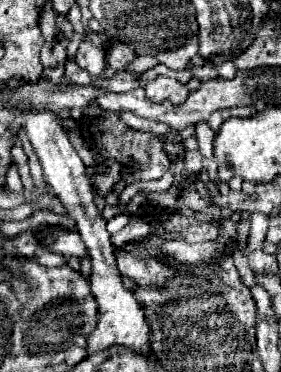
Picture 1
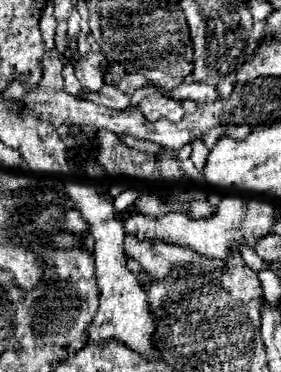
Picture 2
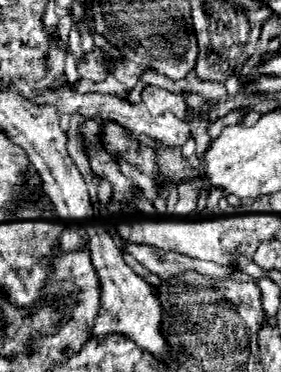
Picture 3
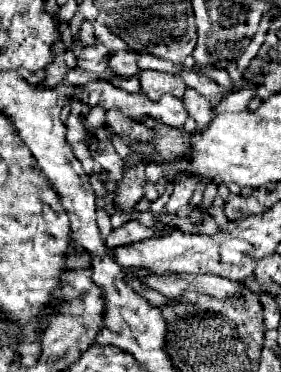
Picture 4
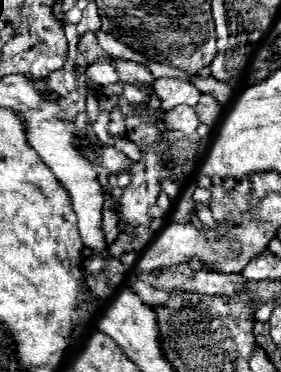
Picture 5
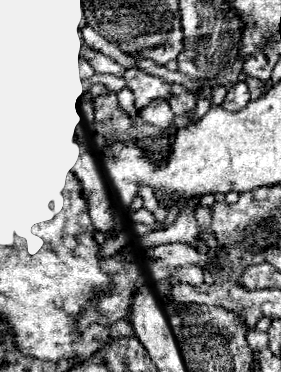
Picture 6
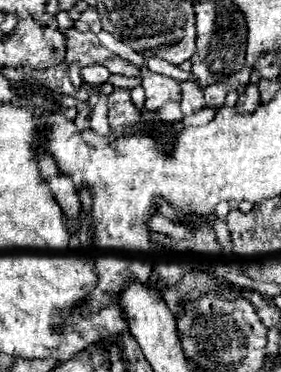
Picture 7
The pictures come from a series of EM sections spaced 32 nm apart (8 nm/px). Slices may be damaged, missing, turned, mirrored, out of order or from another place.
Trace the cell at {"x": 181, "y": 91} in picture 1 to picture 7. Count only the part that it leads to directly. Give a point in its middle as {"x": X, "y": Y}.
{"x": 160, "y": 90}

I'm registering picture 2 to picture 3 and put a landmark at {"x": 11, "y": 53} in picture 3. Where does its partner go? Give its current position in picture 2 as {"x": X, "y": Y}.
{"x": 10, "y": 49}

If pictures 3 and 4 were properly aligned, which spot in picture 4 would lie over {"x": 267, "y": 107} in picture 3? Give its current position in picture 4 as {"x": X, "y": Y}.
{"x": 267, "y": 95}

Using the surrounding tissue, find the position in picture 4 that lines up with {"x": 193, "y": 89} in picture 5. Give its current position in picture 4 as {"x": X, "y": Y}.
{"x": 176, "y": 78}

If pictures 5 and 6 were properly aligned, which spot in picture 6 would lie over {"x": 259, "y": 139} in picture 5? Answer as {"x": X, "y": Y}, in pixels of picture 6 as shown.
{"x": 270, "y": 156}

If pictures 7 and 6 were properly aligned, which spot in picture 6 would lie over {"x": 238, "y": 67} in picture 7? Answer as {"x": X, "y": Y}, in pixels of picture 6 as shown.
{"x": 227, "y": 66}

